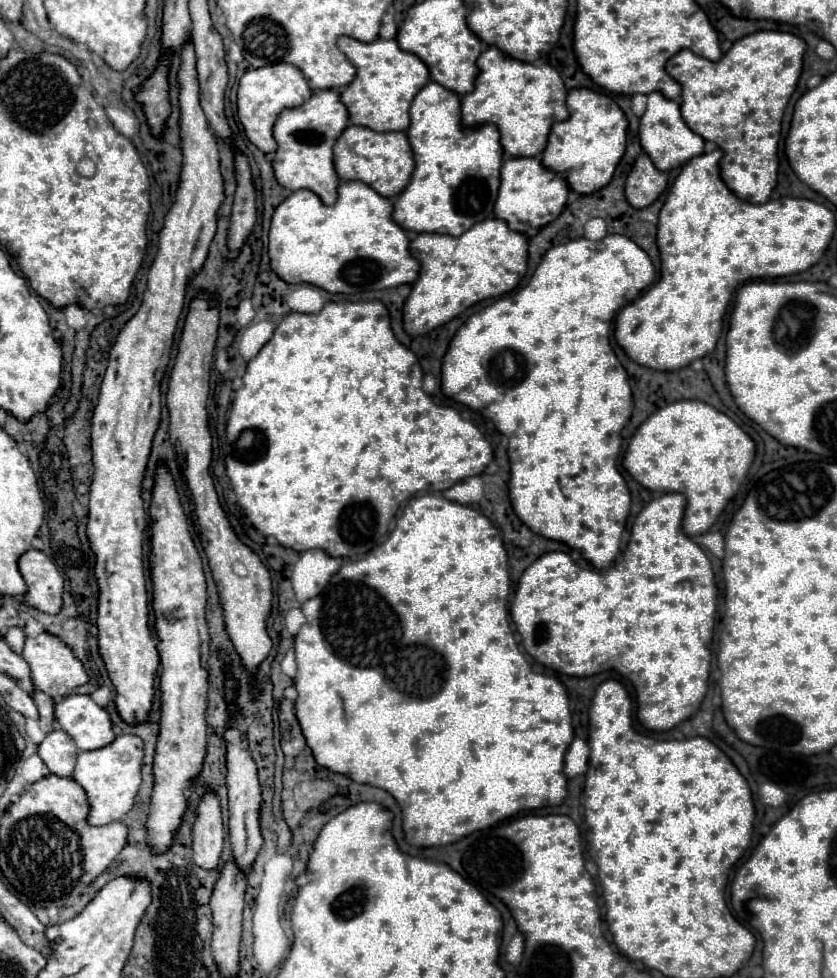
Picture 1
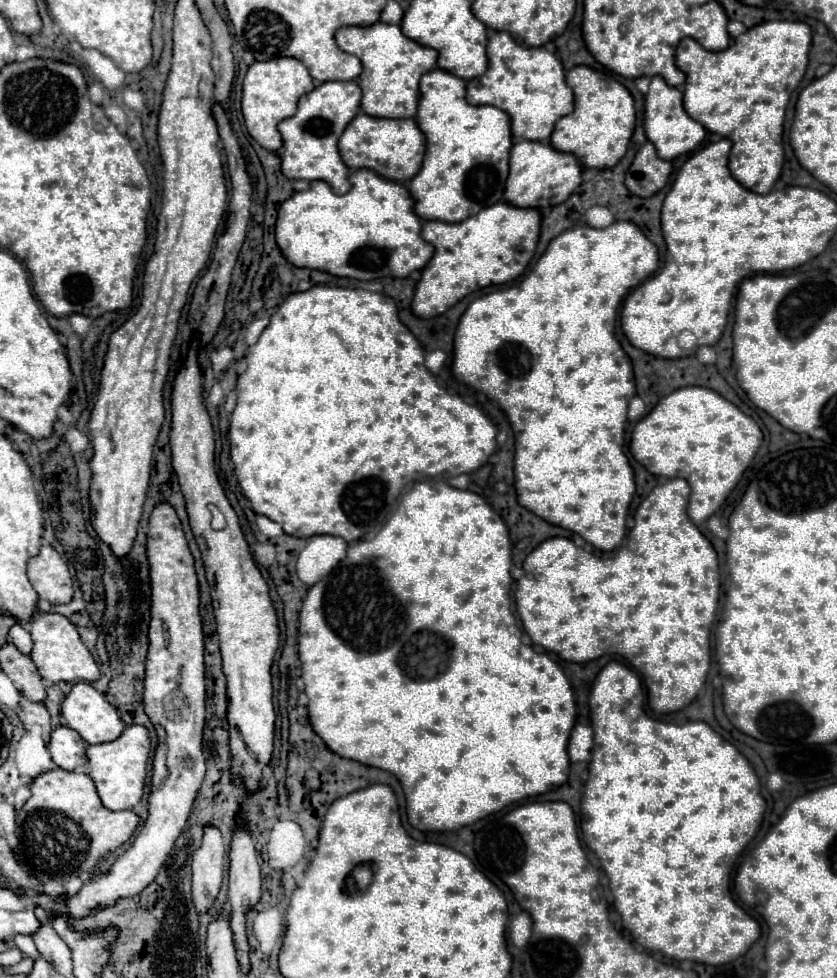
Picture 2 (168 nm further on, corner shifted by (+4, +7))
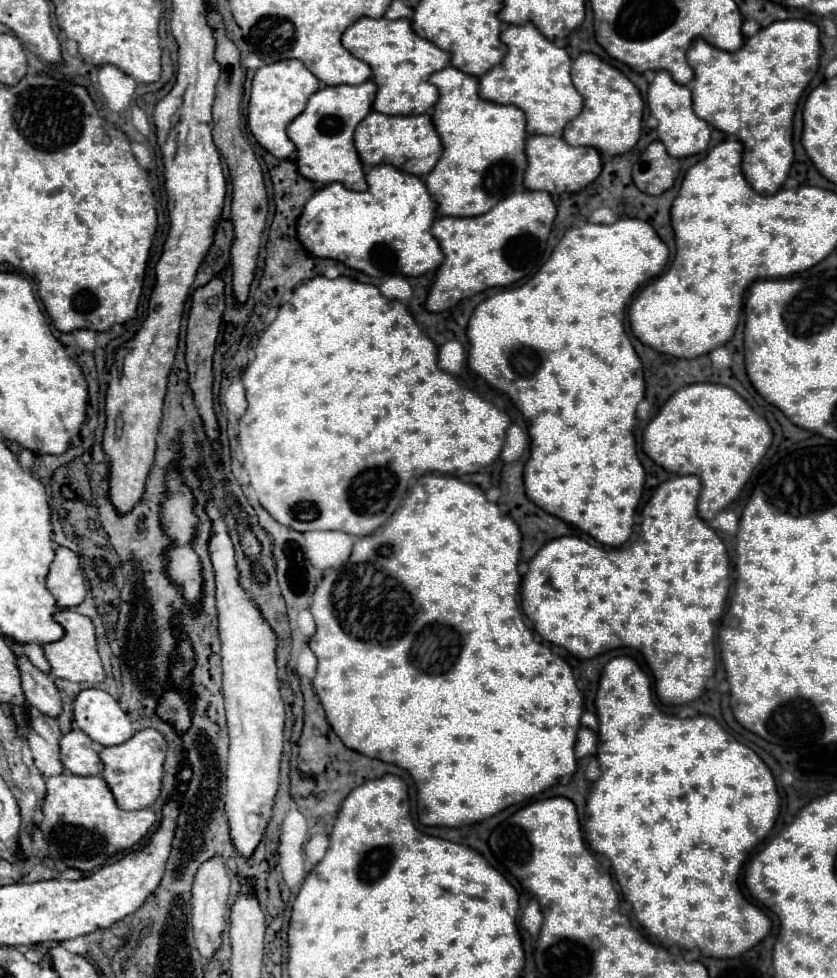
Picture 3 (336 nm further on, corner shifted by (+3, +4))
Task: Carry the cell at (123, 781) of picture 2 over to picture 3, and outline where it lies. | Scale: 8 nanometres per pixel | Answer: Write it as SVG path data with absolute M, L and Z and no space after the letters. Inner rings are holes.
M157 729L137 731L129 741L115 747L105 747L99 755L105 765L103 779L109 783L109 789L113 791L121 809L143 809L157 801L157 797L161 795L161 781L165 773L163 763L167 755L167 741Z

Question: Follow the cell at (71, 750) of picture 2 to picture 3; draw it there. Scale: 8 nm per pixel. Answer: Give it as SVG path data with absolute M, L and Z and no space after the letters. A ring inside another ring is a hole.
M79 729L61 737L61 763L75 775L101 775L103 761L95 743Z

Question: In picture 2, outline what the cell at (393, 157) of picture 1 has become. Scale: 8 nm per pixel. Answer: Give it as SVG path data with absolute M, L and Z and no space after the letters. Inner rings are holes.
M358 114L340 136L338 148L348 168L368 168L374 170L384 180L404 184L414 178L414 174L422 164L424 136L418 130L414 118L388 120L388 118L372 118L368 114Z

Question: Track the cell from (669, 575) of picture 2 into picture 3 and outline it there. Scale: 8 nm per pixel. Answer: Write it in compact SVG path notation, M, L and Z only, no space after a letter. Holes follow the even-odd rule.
M681 475L681 477L673 477L665 483L661 483L653 497L649 499L649 503L643 507L643 523L641 523L641 535L637 539L637 543L631 543L629 547L619 547L619 549L607 549L607 547L599 547L599 545L589 545L587 541L579 539L579 537L559 537L553 539L551 543L547 543L545 547L541 547L537 551L537 555L529 561L529 571L523 577L523 589L521 589L521 605L525 615L533 621L535 631L549 643L561 645L565 647L569 653L573 653L575 657L581 659L589 659L595 655L601 655L605 651L611 651L615 647L633 647L639 649L649 665L649 669L653 671L655 677L655 693L661 699L661 703L665 705L681 705L681 703L689 703L695 701L697 697L701 697L707 679L715 673L715 627L717 621L725 609L725 599L729 593L729 557L727 557L727 549L723 545L723 541L717 537L717 533L699 517L697 513L697 499L699 499L699 491L701 491L701 481L695 475Z

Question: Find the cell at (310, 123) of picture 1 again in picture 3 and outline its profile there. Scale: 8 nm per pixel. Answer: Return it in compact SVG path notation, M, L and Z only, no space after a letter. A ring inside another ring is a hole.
M373 81L361 85L337 85L323 87L309 97L305 111L291 121L287 127L289 139L297 147L297 167L299 173L315 183L343 183L353 191L367 191L365 167L353 145L355 127L371 113L371 105L377 93Z

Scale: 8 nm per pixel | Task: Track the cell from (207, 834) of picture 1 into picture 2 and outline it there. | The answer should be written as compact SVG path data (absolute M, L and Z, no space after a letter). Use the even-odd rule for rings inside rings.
M206 826L200 848L192 854L192 896L198 912L212 908L220 886L224 868L224 842L216 826Z

